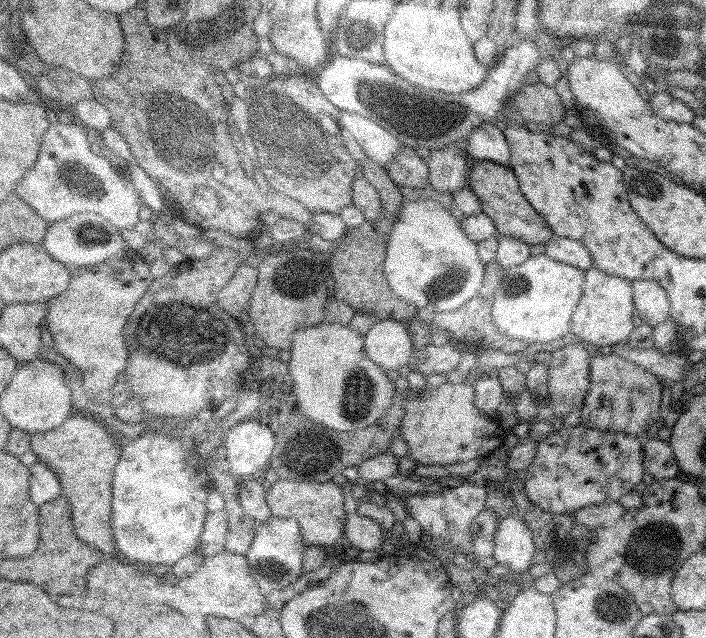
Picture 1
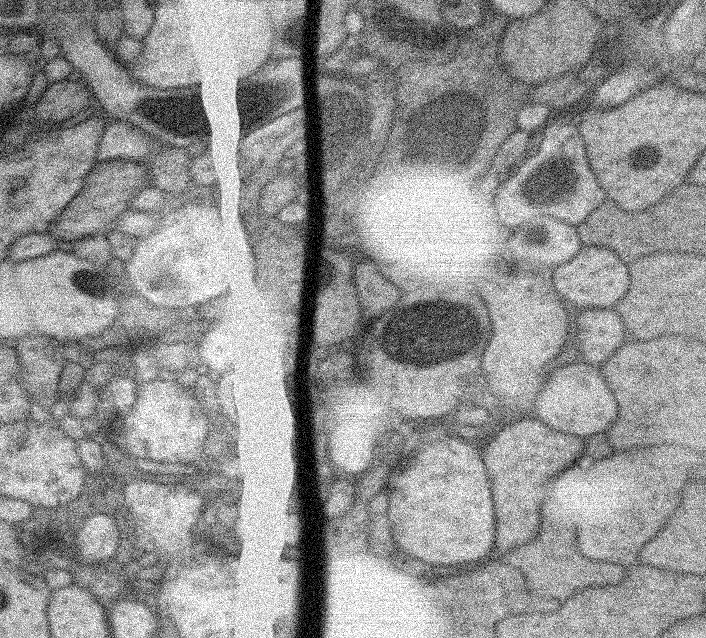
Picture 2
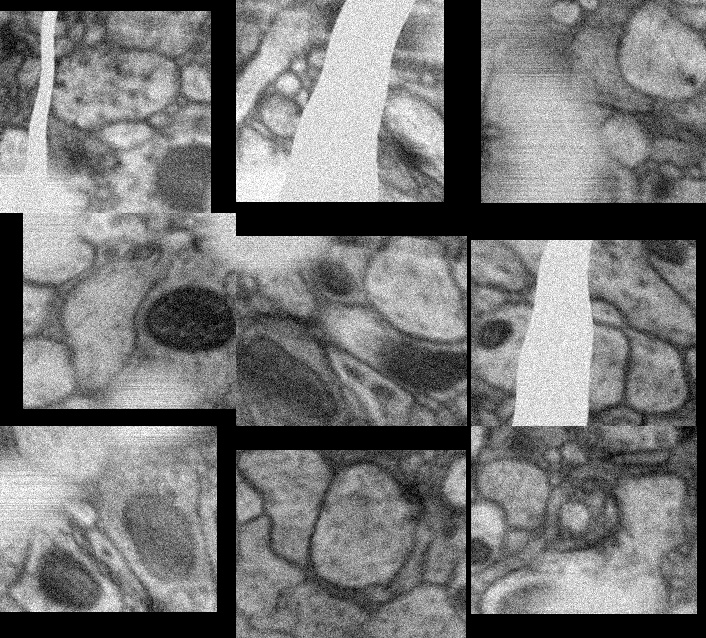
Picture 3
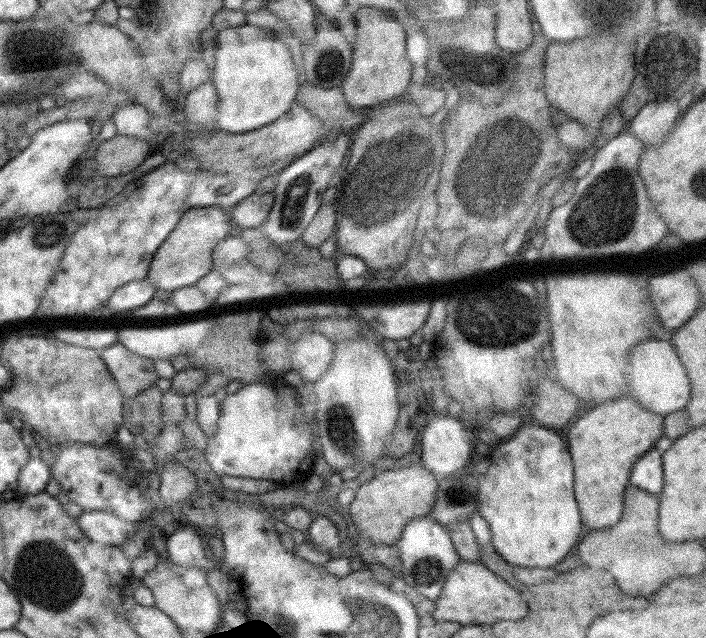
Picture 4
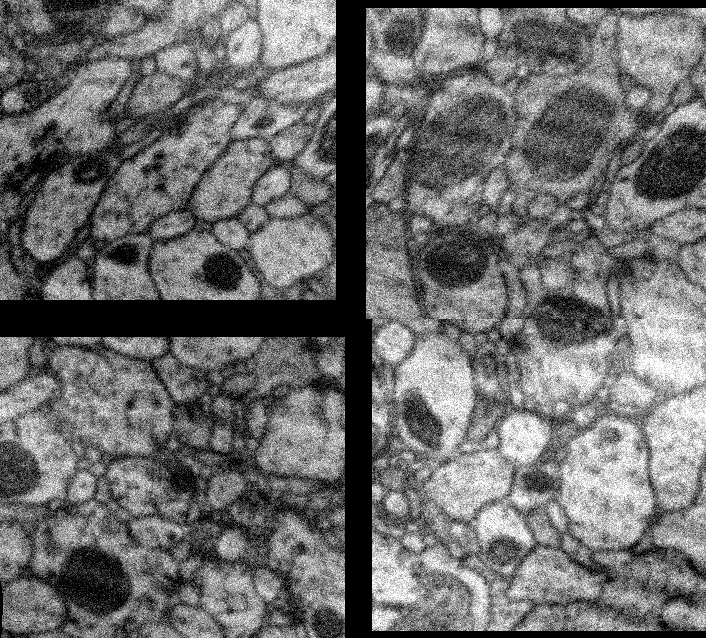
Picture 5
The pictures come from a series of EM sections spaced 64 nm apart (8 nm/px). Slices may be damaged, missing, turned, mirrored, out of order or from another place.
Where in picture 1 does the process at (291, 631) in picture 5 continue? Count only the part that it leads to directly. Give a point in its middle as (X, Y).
(477, 623)

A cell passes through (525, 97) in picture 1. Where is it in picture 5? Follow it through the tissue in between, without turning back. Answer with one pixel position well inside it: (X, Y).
(153, 93)

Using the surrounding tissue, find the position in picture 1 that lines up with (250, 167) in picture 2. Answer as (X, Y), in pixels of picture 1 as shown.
(391, 170)

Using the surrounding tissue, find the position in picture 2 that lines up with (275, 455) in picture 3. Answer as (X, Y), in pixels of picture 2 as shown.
(544, 438)

